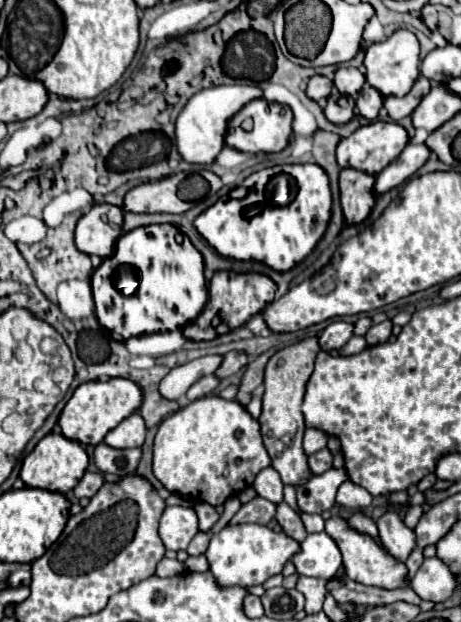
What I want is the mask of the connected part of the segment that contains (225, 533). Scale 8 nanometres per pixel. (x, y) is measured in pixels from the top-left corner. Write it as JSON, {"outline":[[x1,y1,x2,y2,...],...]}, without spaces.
{"outline":[[239,523,225,525,215,533,207,545,205,557,209,561,209,571,213,573,219,587,253,587,263,585,269,577,283,571,285,563,299,553,299,543,285,533,277,533,267,525]]}

